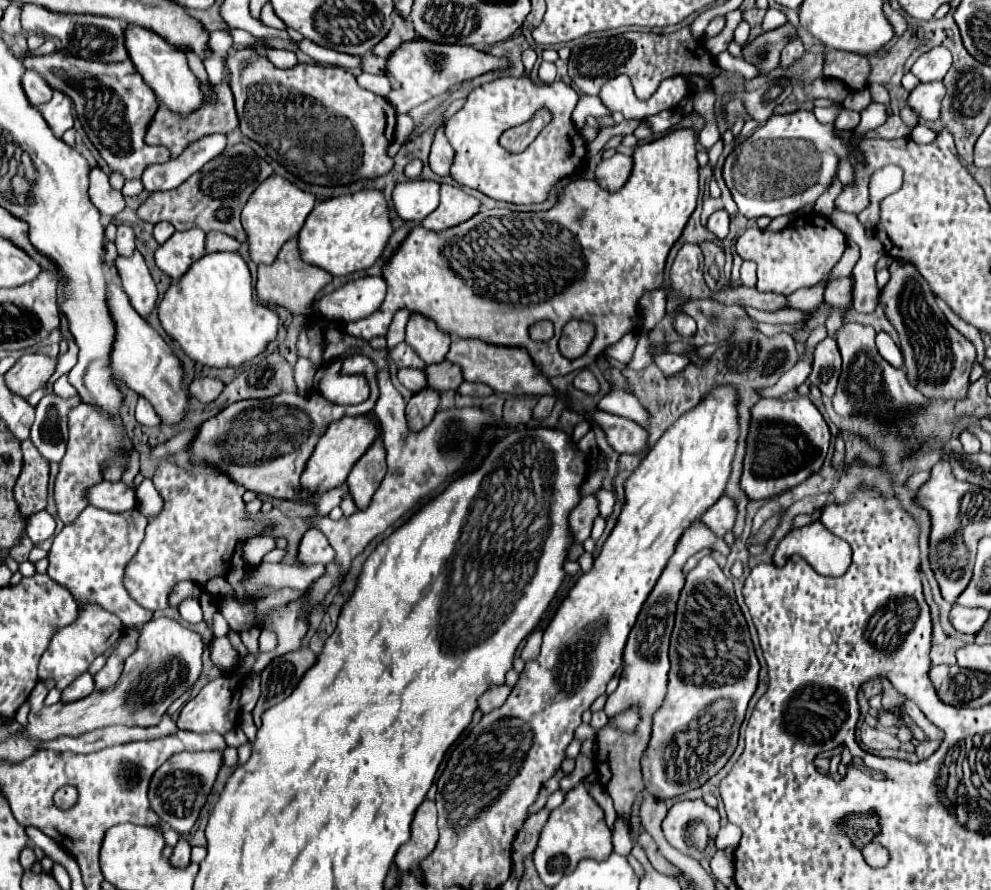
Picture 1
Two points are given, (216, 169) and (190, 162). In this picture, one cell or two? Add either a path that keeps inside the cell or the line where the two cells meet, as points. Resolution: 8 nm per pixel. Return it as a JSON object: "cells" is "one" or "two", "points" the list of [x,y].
{"cells":"two","points":[[151,192],[162,192],[179,187],[206,163],[221,155],[223,150],[229,145]]}

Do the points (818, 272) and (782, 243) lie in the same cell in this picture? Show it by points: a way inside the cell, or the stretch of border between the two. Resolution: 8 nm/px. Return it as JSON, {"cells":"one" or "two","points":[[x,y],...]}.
{"cells":"one","points":[[804,256]]}

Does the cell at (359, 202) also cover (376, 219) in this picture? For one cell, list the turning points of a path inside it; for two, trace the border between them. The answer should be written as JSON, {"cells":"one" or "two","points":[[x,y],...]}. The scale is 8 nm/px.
{"cells":"one","points":[[374,221]]}

